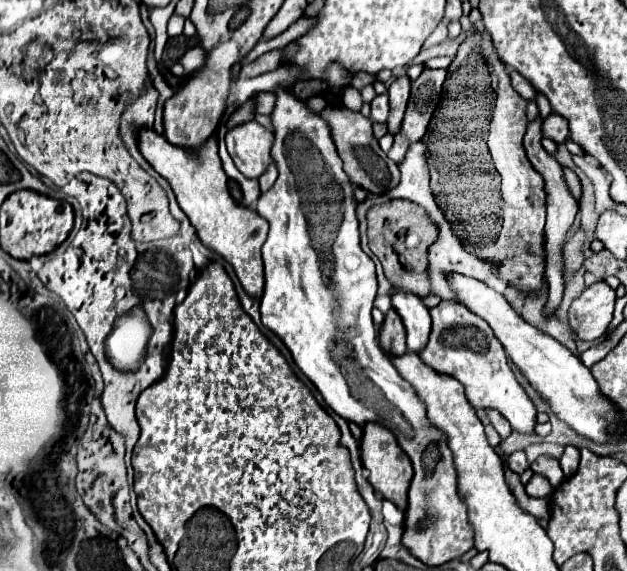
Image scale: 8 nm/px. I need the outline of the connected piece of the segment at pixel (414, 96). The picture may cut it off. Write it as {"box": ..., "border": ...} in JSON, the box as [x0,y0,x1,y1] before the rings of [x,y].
{"box":[387,69,447,163],"border":[[[425,69],[413,83],[411,83],[411,97],[409,107],[405,111],[405,119],[401,125],[401,131],[397,133],[391,151],[387,157],[395,163],[401,163],[405,159],[405,153],[411,143],[421,141],[427,125],[433,117],[433,111],[437,109],[437,103],[441,99],[441,87],[445,81],[447,71],[445,69]]]}

